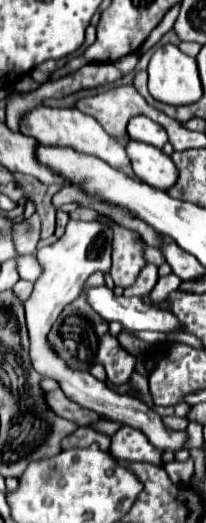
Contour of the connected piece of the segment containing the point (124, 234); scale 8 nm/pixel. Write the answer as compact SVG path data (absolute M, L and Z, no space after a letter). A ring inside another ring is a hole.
M98 217L100 223L106 223L114 231L114 241L112 241L112 279L118 287L126 289L134 285L134 279L138 277L138 271L146 265L144 259L144 239L136 235L130 229L124 229L116 225L114 221L106 217Z

